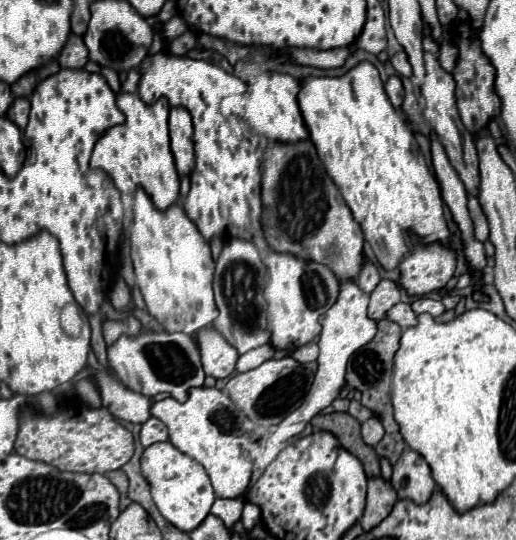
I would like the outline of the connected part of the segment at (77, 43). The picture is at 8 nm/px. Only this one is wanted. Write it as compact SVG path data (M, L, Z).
M71 34L69 40L65 42L61 54L57 56L61 68L83 68L89 60L89 54L87 54L87 48L81 40L81 36L77 34Z

